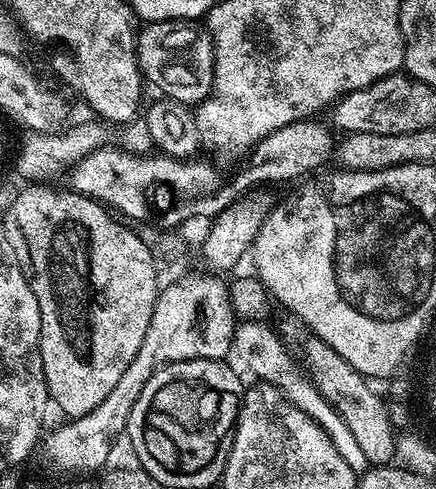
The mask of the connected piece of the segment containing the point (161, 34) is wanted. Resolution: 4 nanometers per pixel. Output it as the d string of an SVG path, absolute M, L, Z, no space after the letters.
M191 20L182 21L149 21L143 26L144 30L137 32L134 37L136 61L140 64L140 76L156 89L161 89L163 96L169 101L180 102L181 105L192 107L209 96L212 90L212 71L214 53L212 38L203 28L195 29Z

